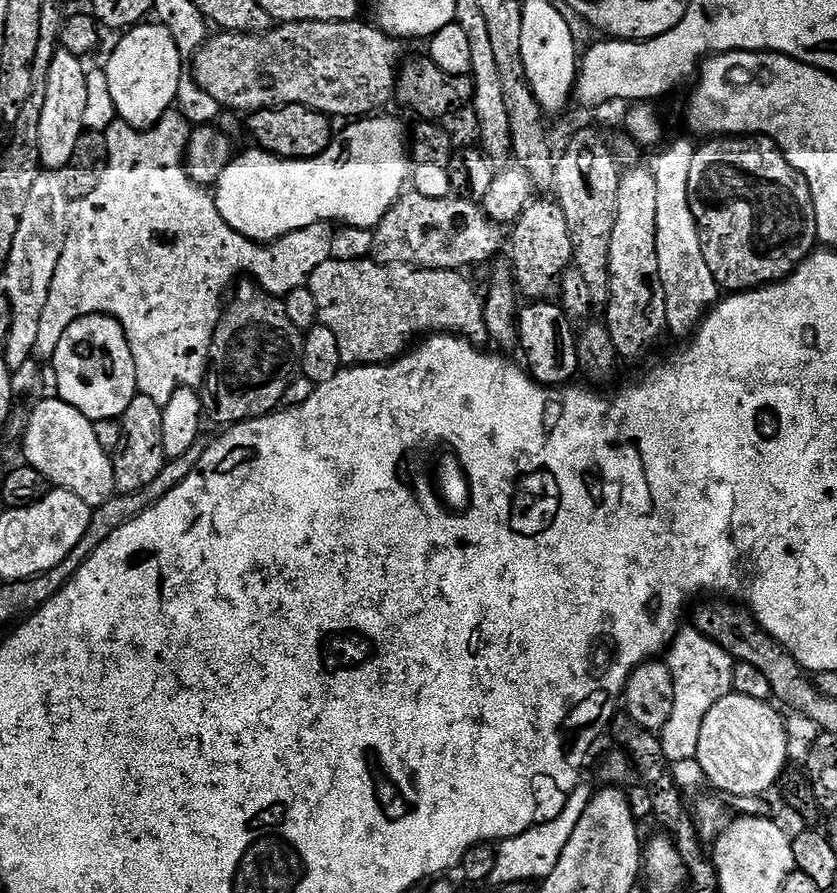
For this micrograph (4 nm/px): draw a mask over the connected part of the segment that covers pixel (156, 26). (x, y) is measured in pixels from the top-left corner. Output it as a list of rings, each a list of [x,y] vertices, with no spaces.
[[[141,22],[125,31],[120,45],[108,60],[108,96],[123,123],[141,130],[151,129],[176,104],[182,57],[176,38],[159,22]]]

